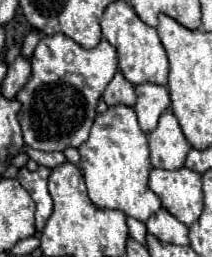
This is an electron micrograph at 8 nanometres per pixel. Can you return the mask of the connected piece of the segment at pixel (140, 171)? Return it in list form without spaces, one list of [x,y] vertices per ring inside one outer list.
[[[117,105],[117,107],[109,107],[103,115],[97,115],[97,119],[91,127],[91,135],[89,135],[87,143],[83,143],[79,147],[79,153],[81,153],[81,171],[85,177],[87,193],[89,193],[89,199],[95,207],[117,209],[117,211],[123,211],[127,217],[133,217],[137,221],[147,221],[155,211],[161,209],[159,197],[147,185],[147,179],[151,173],[147,135],[141,131],[137,117],[135,117],[135,111],[131,107]]]

